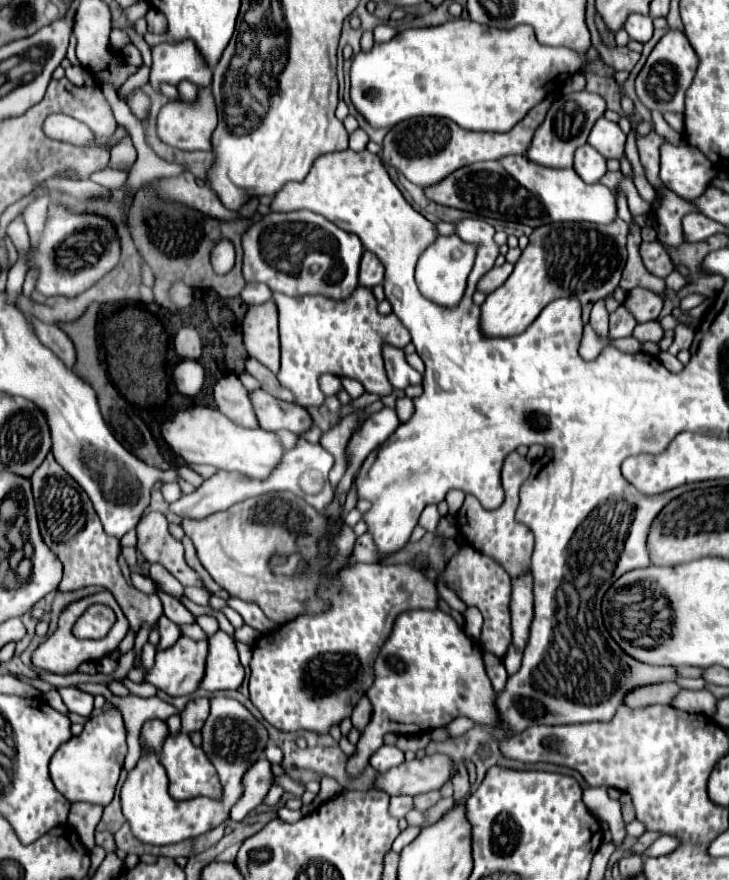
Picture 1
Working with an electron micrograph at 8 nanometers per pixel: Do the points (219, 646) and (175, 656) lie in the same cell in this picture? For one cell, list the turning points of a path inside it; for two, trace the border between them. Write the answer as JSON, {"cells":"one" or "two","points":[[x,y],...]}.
{"cells":"two","points":[[198,688],[200,684],[200,679],[203,679],[204,676],[204,667],[208,654],[208,641]]}

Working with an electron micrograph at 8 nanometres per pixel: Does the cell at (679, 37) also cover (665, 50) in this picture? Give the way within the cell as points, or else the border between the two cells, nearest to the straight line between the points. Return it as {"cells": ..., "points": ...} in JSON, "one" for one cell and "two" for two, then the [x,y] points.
{"cells":"one","points":[[668,38]]}

